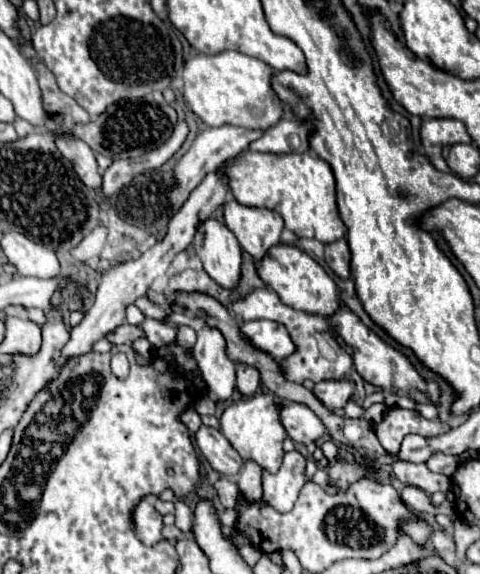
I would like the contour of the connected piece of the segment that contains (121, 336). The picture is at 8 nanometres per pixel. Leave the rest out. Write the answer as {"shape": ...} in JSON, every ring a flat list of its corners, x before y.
{"shape":[[124,323,122,327,118,327,118,331,110,333,106,339,112,343,112,345,122,345,122,343,134,343,136,339,140,337,146,337,146,333,140,329,140,327,132,327,128,323]]}

